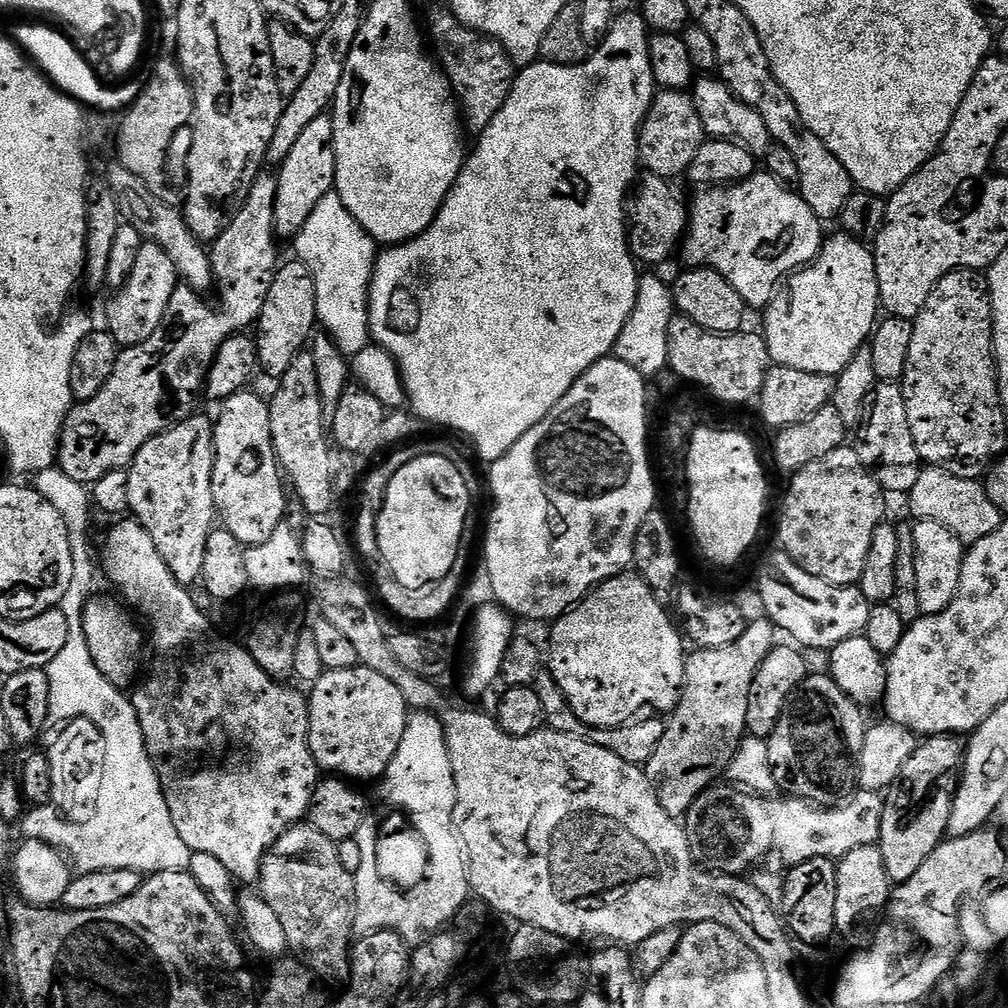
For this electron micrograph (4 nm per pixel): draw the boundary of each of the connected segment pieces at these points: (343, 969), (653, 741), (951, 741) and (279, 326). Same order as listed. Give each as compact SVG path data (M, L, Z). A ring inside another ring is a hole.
M301 822L291 827L265 854L260 867L258 894L270 906L285 931L289 951L298 956L315 976L328 982L345 983L351 977L351 947L358 924L357 886L355 875L343 869L337 843Z
M541 670L535 682L535 690L538 698L542 702L542 714L544 715L544 722L547 727L554 729L558 734L570 734L574 738L582 738L583 740L590 740L592 744L602 746L603 749L608 749L623 761L631 764L645 765L649 758L652 757L653 750L656 749L658 742L661 741L666 724L663 719L652 718L656 720L644 720L648 718L640 718L630 724L624 724L621 728L590 728L587 724L583 724L580 719L572 713L572 707L566 702L566 698L562 694L562 690L558 686L558 682L554 682L551 671Z
M959 735L927 737L914 750L910 762L902 766L900 779L887 793L878 846L893 885L899 886L914 878L918 866L922 866L949 835L948 823L952 820L954 794L964 767L965 751L965 741Z
M295 258L289 259L289 264L281 263L277 267L270 286L270 294L266 294L266 302L260 311L260 318L254 325L254 339L256 341L256 359L262 372L273 378L279 378L286 374L286 370L290 370L290 362L294 362L294 358L299 356L301 352L309 347L310 341L313 339L314 331L318 321L316 319L316 287L314 286L314 278L310 274L310 270L301 260Z

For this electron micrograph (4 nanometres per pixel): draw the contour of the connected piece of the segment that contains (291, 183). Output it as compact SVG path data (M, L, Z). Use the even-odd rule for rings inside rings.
M323 114L310 122L298 137L298 142L290 149L290 154L284 163L278 168L276 176L276 201L274 202L274 226L277 237L294 238L306 226L306 218L314 214L314 206L326 198L326 194L334 191L336 186L336 151L332 143L334 142L334 130L332 129L332 117Z

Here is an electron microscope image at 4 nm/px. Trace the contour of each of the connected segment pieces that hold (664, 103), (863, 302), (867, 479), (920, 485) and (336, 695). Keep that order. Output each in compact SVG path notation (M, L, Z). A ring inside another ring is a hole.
M660 90L652 97L652 104L640 125L640 159L639 163L648 167L653 176L673 178L683 177L690 162L698 154L706 137L702 118L698 118L696 107L692 105L691 95L684 90Z
M839 234L840 236L832 236L823 241L820 245L820 253L816 255L815 260L811 264L799 269L787 281L786 289L788 288L788 296L792 299L792 309L788 312L788 320L780 320L776 324L776 329L773 330L772 336L768 340L768 354L773 361L778 362L779 367L793 368L794 370L806 370L814 374L826 374L827 376L837 377L840 371L847 366L854 358L854 354L862 347L869 343L870 337L873 335L876 324L876 311L881 311L882 305L880 302L880 287L878 286L878 274L876 273L876 257L873 249L869 247L865 241L857 240L853 236L847 234Z
M833 454L825 460L810 462L810 466L795 473L791 477L792 485L788 488L788 497L784 500L784 513L780 516L779 547L782 551L794 563L802 566L806 574L814 574L814 578L822 578L838 588L859 585L861 578L866 575L870 557L873 555L874 530L885 519L886 499L872 473L860 463L860 457L855 454L844 455Z
M921 467L918 482L914 482L906 500L916 520L929 520L946 526L946 530L950 530L968 546L978 542L978 538L986 538L986 534L994 534L994 530L998 530L1002 523L1002 513L998 506L994 506L994 502L990 502L980 480L958 478L944 468Z
M355 666L346 669L334 669L325 671L320 679L311 685L312 696L307 697L308 701L308 745L312 751L312 756L316 760L317 769L326 771L328 774L335 774L340 778L347 778L352 782L360 782L356 780L373 780L379 781L383 777L384 771L390 766L390 762L394 758L394 754L398 754L398 742L402 742L402 734L406 734L406 726L408 725L408 717L410 709L406 698L402 698L402 690L398 690L398 686L394 686L394 682L390 682L390 678L382 678L382 674L374 674L374 670L363 666Z

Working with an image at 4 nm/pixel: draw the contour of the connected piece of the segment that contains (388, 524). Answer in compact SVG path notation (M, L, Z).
M441 455L414 458L398 470L389 482L384 503L377 514L377 546L379 559L392 571L391 579L403 588L425 588L450 574L454 562L462 554L460 543L464 540L464 527L468 524L468 507L474 499L468 492L467 483L455 468L454 463Z

